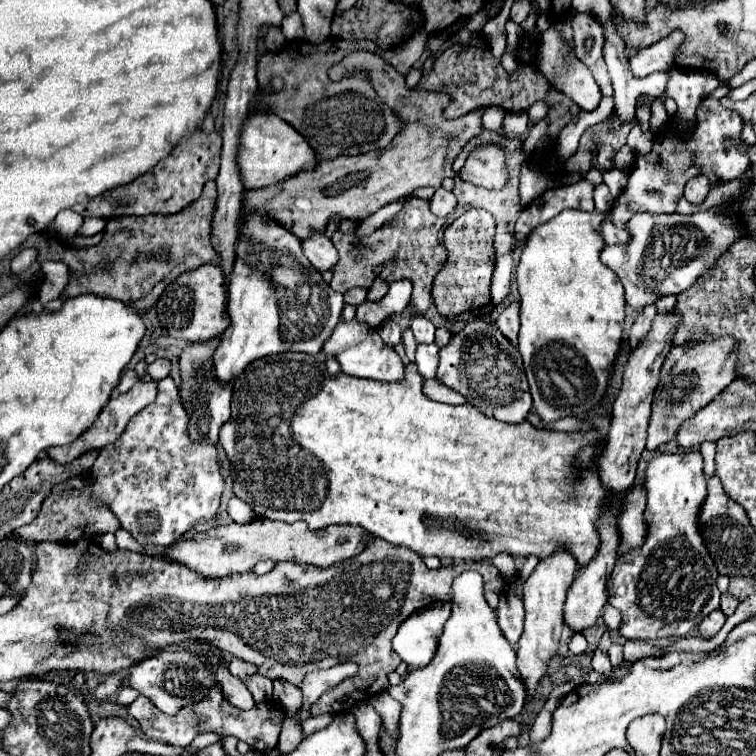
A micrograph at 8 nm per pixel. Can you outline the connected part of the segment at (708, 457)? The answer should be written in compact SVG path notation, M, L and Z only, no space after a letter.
M703 443L699 447L699 453L703 457L703 471L705 477L713 477L715 475L715 443Z

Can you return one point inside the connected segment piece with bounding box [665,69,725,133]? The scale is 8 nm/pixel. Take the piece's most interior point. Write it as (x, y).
(688, 88)

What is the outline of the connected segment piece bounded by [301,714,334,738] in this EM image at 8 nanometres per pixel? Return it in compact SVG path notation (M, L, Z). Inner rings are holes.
M323 714L307 719L301 724L303 737L306 738L314 732L325 728L333 721L333 717L333 714Z

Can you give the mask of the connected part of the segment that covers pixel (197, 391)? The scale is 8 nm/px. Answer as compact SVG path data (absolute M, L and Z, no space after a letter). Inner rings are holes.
M219 339L205 341L205 343L189 343L179 353L177 365L179 365L179 397L181 405L189 415L189 439L195 443L211 443L217 445L219 441L219 429L223 423L231 417L231 395L233 395L233 383L221 383L215 377L213 371L213 353L219 345Z

